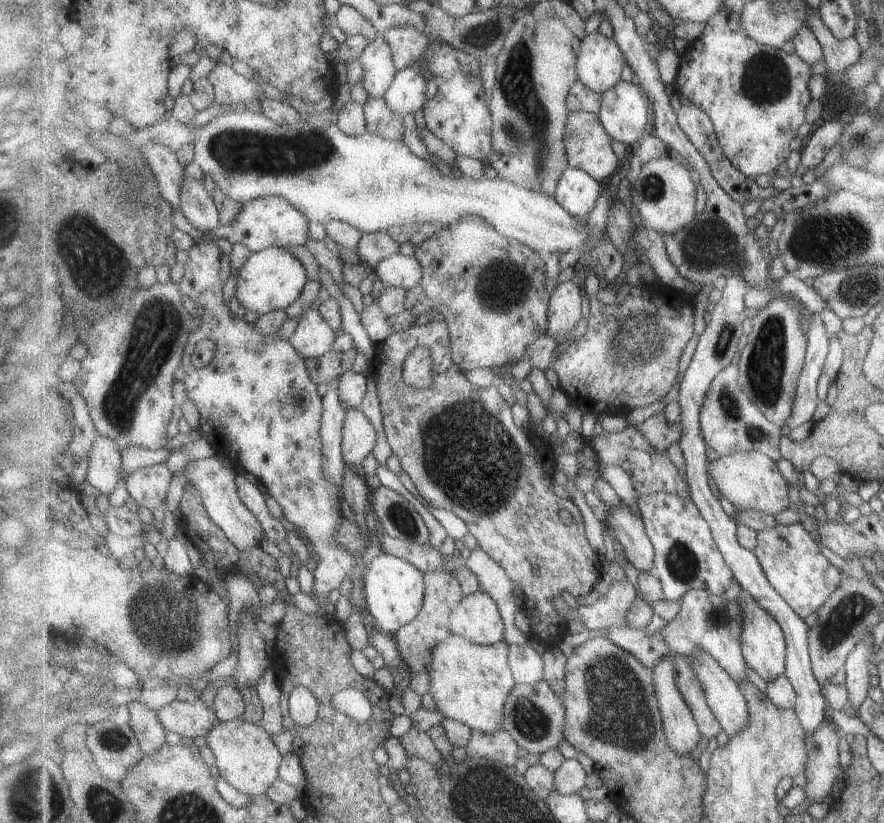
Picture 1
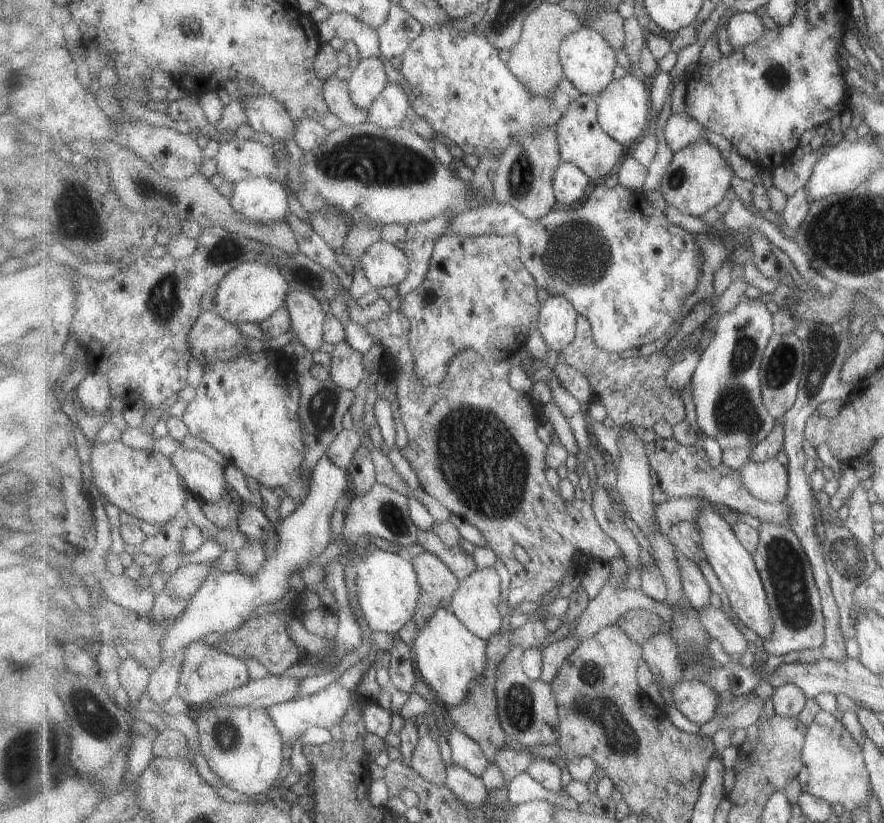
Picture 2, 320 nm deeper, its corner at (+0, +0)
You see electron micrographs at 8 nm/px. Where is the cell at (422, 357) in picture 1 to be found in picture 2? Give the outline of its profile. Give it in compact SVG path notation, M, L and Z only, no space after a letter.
M489 234L481 236L444 235L437 240L428 277L417 290L401 298L399 311L412 323L409 334L415 376L425 384L441 384L449 372L451 360L461 351L477 350L487 362L503 362L525 351L531 328L539 328L542 304L537 300L537 285L533 274L523 263L521 242L513 235Z

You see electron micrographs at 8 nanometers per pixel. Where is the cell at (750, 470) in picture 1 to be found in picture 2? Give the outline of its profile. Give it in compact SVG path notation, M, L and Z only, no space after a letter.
M748 459L739 469L741 482L758 500L784 502L789 493L789 470L776 459L755 462Z

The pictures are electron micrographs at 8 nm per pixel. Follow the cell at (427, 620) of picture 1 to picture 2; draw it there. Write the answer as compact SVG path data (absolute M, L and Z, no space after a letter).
M423 551L415 558L414 570L421 586L421 594L414 618L417 630L421 630L437 610L450 609L453 596L460 588L460 579L441 562L435 554Z

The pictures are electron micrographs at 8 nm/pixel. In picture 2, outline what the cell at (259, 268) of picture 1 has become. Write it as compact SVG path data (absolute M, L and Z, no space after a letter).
M253 260L241 264L218 285L214 297L215 311L228 322L257 323L259 326L272 316L285 302L291 292L291 286L281 268L267 260Z

